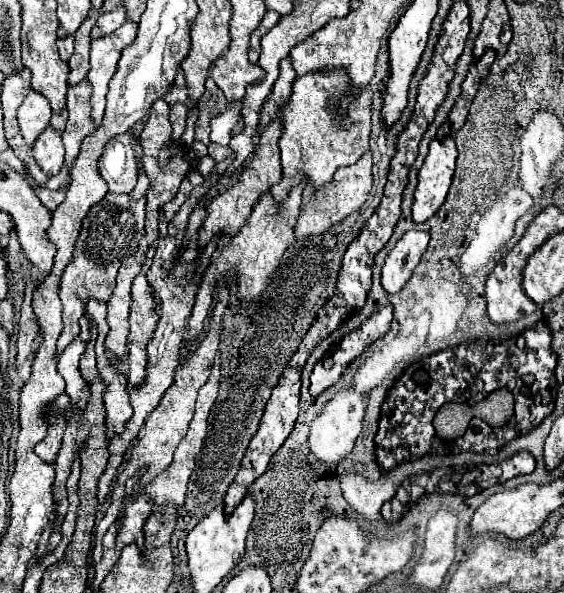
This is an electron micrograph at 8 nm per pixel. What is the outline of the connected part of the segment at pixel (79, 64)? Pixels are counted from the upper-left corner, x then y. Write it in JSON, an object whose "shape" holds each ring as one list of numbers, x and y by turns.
{"shape":[[90,16,90,18,86,18,86,24,82,24,78,28,78,32,74,34,76,48,74,48,74,54,68,60,68,66,70,66,68,84,70,86,76,86,88,74,88,68,90,68,88,66,88,56,90,56,90,30,94,28,94,24,96,24,96,18]]}

